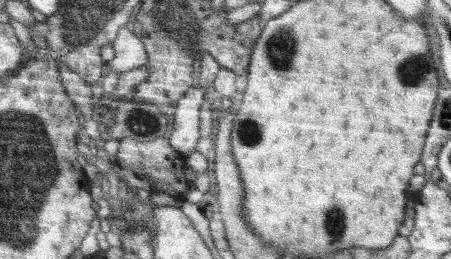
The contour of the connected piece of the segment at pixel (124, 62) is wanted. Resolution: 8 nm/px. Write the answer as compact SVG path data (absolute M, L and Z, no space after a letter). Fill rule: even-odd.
M123 28L123 31L119 32L119 36L112 42L112 46L115 57L107 61L107 68L113 72L123 74L144 66L148 61L143 42L128 29Z

